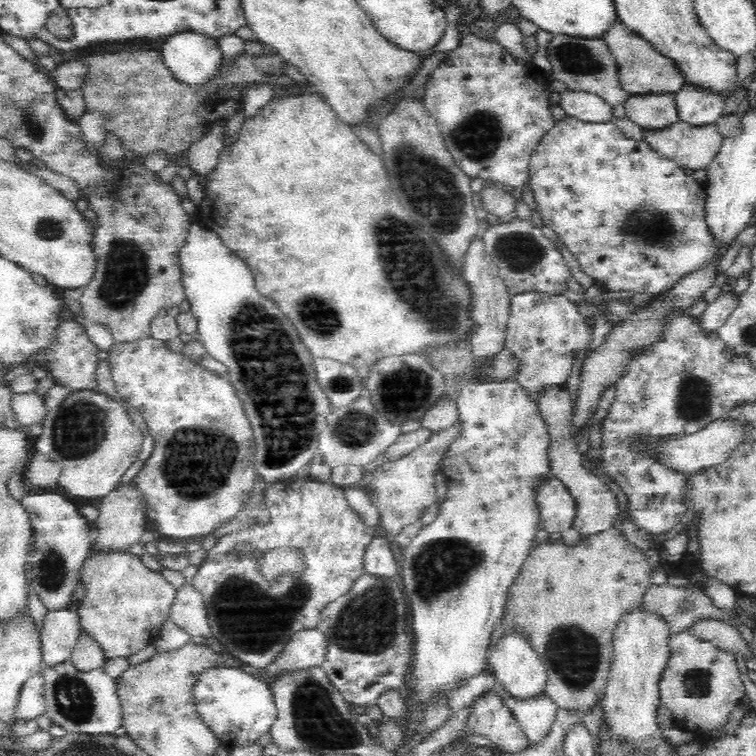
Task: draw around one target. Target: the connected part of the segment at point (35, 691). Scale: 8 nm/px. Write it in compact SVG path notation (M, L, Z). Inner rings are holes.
M41 673L31 676L20 687L13 713L13 720L36 720L38 716L45 714L47 709L43 697L43 678Z

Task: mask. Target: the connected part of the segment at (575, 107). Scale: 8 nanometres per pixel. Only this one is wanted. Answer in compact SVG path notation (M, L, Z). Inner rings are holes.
M566 89L559 97L558 104L568 117L596 123L610 122L614 118L614 105L597 94Z

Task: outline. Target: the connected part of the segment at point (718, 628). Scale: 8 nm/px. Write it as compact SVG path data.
M714 617L698 619L690 625L688 631L694 636L711 642L731 654L739 653L744 659L754 657L746 637L736 626L724 621L724 619Z

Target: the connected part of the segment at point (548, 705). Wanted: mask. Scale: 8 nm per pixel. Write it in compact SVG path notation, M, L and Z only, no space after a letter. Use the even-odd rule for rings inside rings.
M498 686L498 691L502 693L506 706L522 727L528 747L534 743L542 743L554 726L557 704L546 694L538 696L537 699L516 700L507 695L501 686Z

